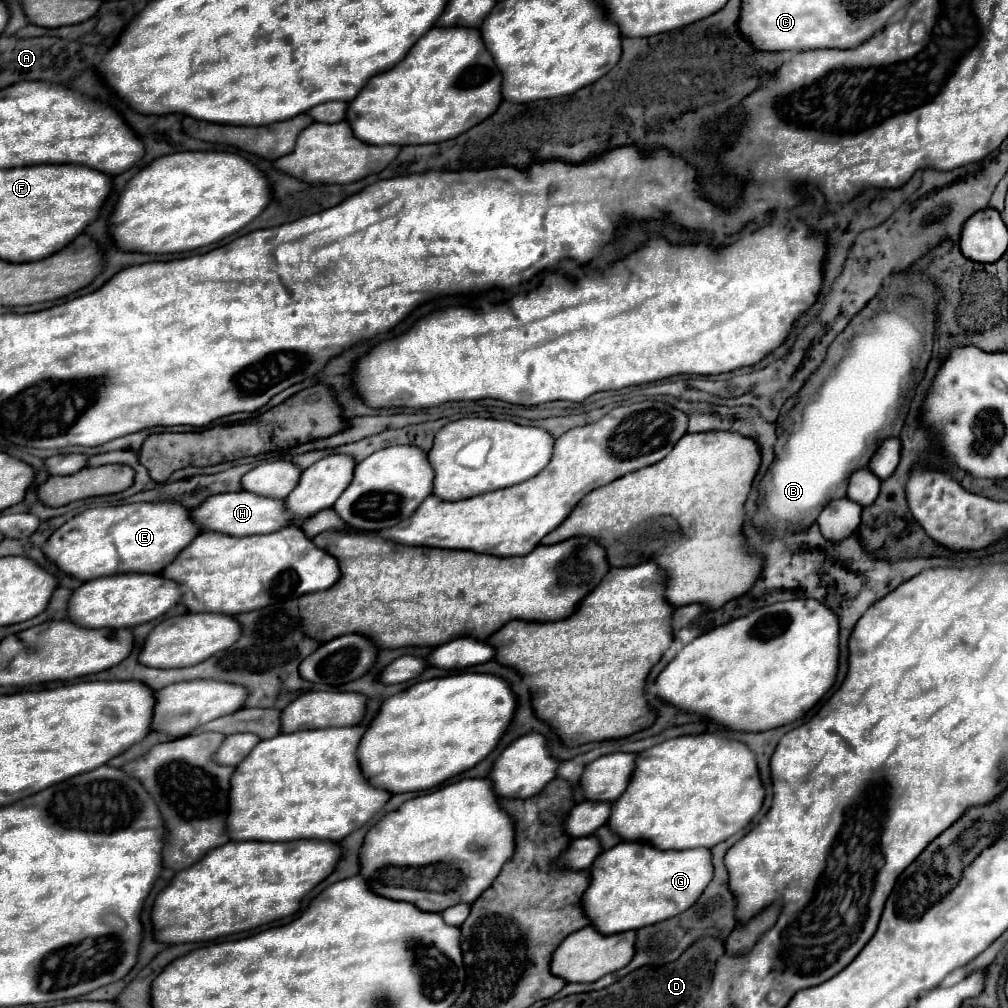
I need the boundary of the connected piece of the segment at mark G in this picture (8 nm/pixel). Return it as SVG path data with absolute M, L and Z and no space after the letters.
M619 842L611 850L601 852L601 856L591 866L591 884L583 898L585 914L591 916L593 926L603 934L617 934L623 930L639 930L649 924L659 924L661 920L679 916L705 892L705 884L713 880L713 860L709 848L693 850L659 850L647 842Z

